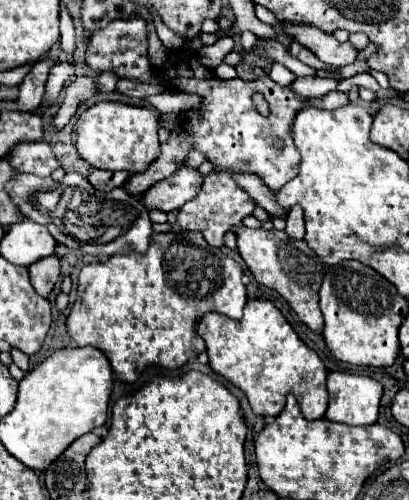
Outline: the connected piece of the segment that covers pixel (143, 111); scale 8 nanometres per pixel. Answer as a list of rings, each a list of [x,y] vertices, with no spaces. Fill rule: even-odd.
[[[100,101],[80,113],[74,129],[74,143],[80,157],[96,169],[142,173],[142,169],[146,169],[146,165],[160,153],[158,127],[158,117],[152,109]]]

